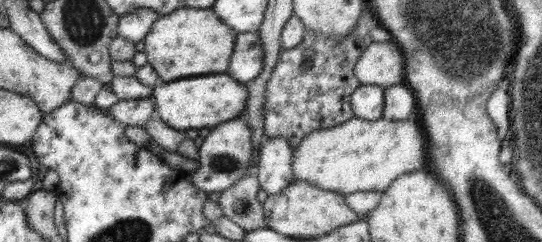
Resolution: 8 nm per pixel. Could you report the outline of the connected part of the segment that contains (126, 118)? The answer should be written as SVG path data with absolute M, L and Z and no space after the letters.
M152 98L119 100L107 112L126 126L143 126L155 116Z

